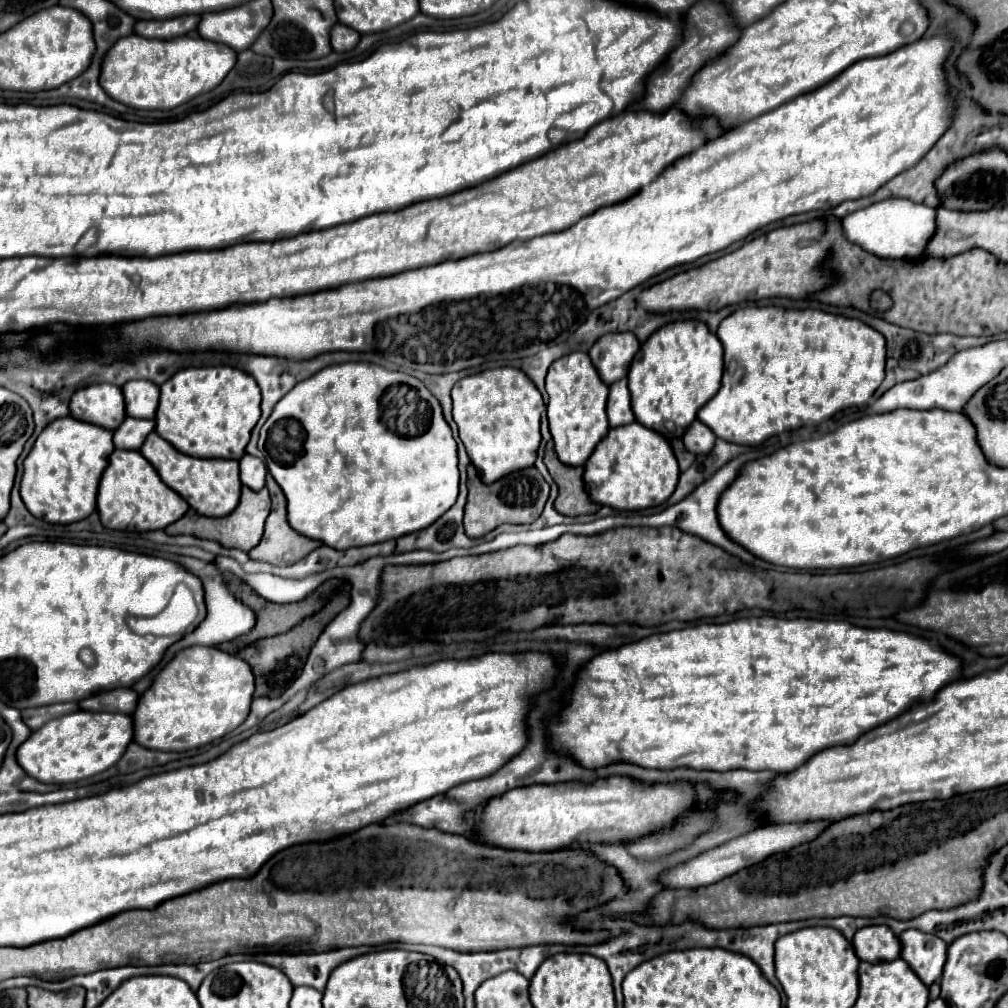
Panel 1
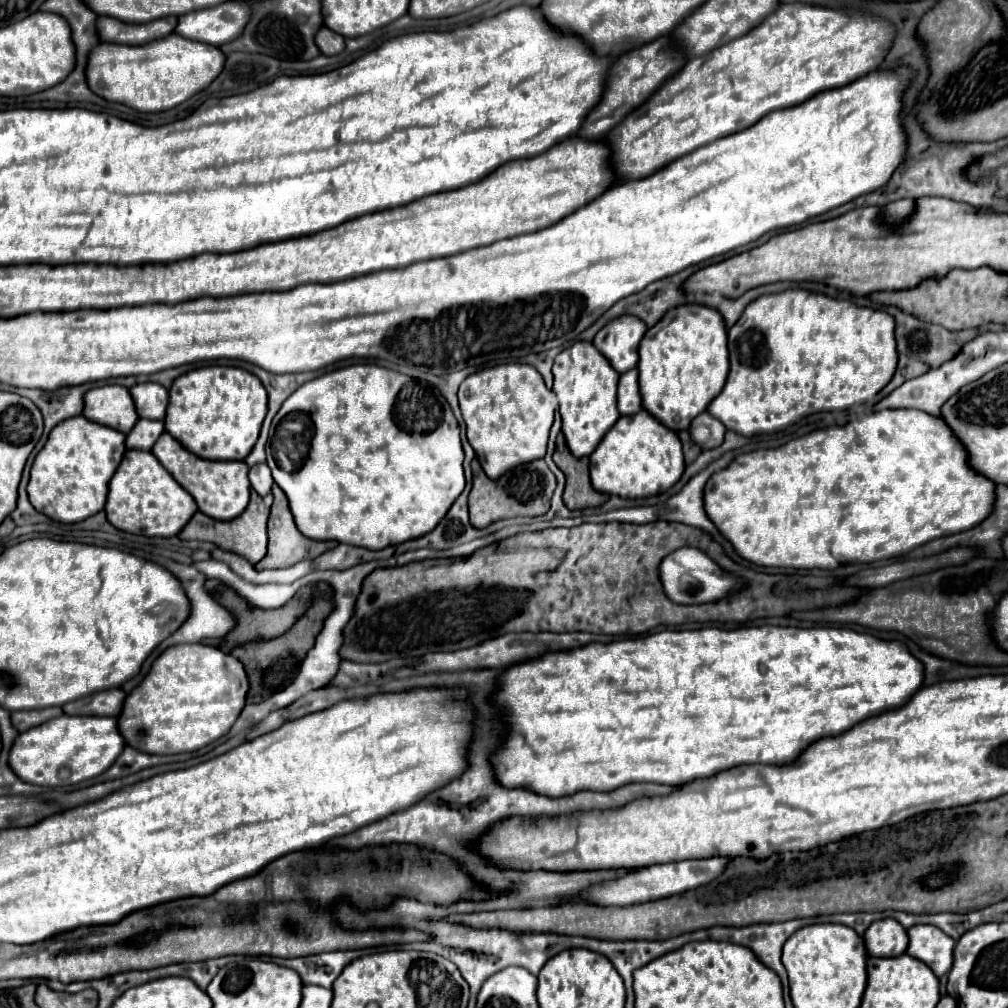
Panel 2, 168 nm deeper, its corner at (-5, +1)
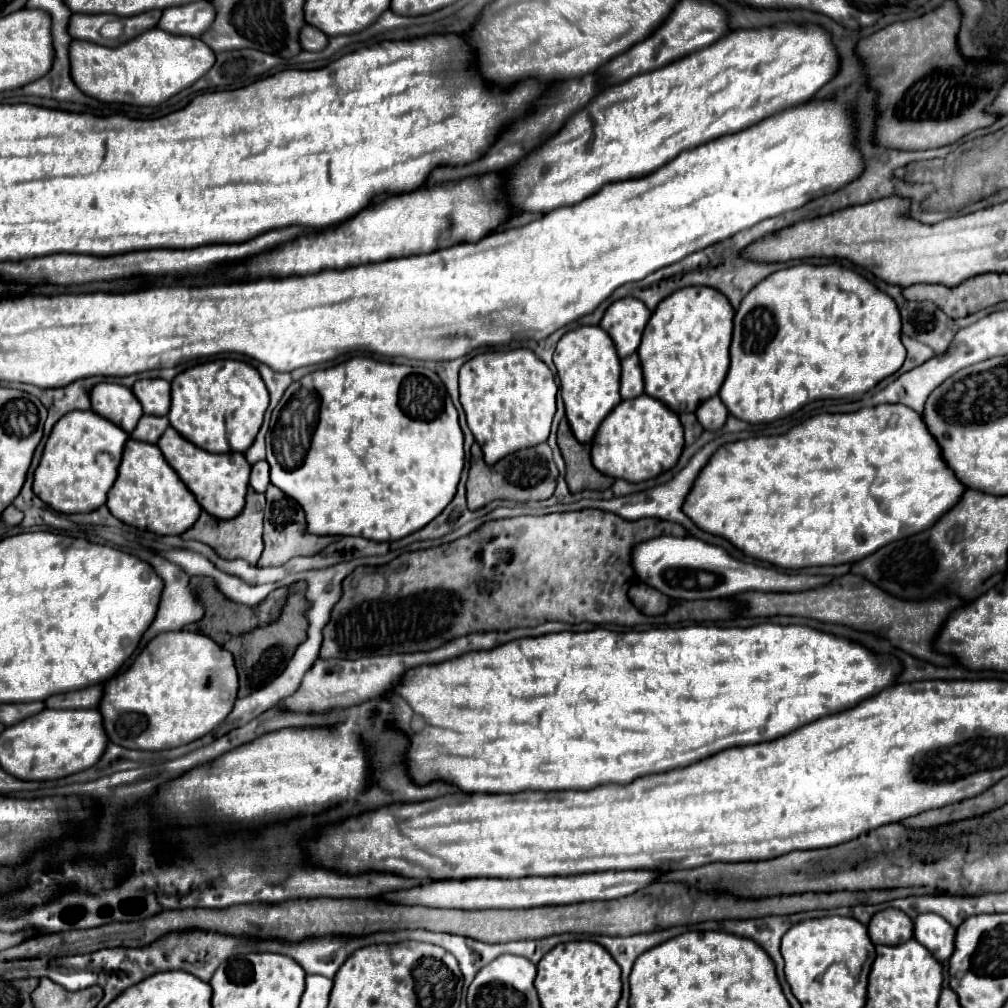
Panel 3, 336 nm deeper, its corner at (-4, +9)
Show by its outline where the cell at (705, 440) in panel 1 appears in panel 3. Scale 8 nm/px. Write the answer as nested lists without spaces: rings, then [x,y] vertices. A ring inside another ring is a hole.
[[[711,397],[711,401],[705,401],[699,409],[697,409],[697,417],[699,417],[699,423],[709,429],[709,431],[717,431],[725,425],[727,421],[727,407],[723,405],[723,401],[719,397]]]

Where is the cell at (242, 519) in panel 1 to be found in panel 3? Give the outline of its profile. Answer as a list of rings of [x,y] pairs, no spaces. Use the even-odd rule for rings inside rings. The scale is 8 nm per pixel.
[[[253,489],[247,491],[247,503],[245,509],[231,521],[219,521],[215,517],[211,517],[209,513],[201,513],[201,517],[197,519],[197,523],[185,531],[181,537],[187,539],[195,539],[201,543],[207,543],[209,547],[215,549],[215,553],[219,553],[219,557],[231,561],[231,559],[245,559],[251,565],[257,565],[261,553],[263,553],[263,539],[261,539],[261,531],[263,531],[263,509],[265,509],[265,495],[255,493]]]

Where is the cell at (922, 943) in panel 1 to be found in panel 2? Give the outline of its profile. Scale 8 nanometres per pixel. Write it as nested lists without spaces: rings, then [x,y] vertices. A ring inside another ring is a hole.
[[[914,925],[908,929],[908,955],[924,961],[936,977],[942,977],[952,967],[952,951],[956,941],[940,931],[936,925]]]

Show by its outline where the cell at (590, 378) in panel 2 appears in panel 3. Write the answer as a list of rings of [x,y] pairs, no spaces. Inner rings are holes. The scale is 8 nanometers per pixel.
[[[583,325],[567,331],[555,349],[553,363],[561,381],[561,395],[565,401],[567,421],[579,443],[589,443],[601,421],[621,401],[619,377],[621,361],[611,337],[599,325]]]

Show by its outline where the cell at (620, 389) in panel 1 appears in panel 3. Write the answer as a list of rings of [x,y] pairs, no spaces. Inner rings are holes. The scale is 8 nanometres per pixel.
[[[637,353],[621,361],[621,397],[631,399],[643,393],[643,373]]]

